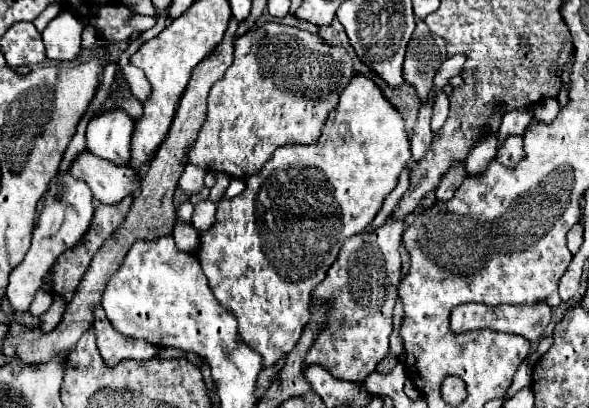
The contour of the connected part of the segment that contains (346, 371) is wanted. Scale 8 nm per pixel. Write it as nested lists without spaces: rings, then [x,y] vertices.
[[[385,222],[375,232],[361,232],[343,242],[325,280],[311,294],[309,314],[317,306],[325,306],[327,320],[303,366],[319,364],[335,378],[361,384],[387,356],[389,336],[393,332],[393,306],[401,282],[401,234],[403,222]]]

